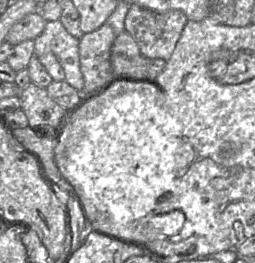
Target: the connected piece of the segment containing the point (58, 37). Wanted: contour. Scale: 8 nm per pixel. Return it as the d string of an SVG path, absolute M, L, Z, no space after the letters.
M59 20L48 21L43 32L34 39L34 54L40 57L46 53L53 53L55 55L64 70L64 80L70 86L81 92L84 79L80 70L79 39L69 34Z

